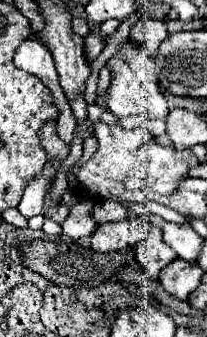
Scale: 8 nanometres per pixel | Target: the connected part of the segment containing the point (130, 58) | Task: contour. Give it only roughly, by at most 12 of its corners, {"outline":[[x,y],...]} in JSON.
{"outline":[[134,43],[110,61],[108,109],[166,119],[154,61]]}

